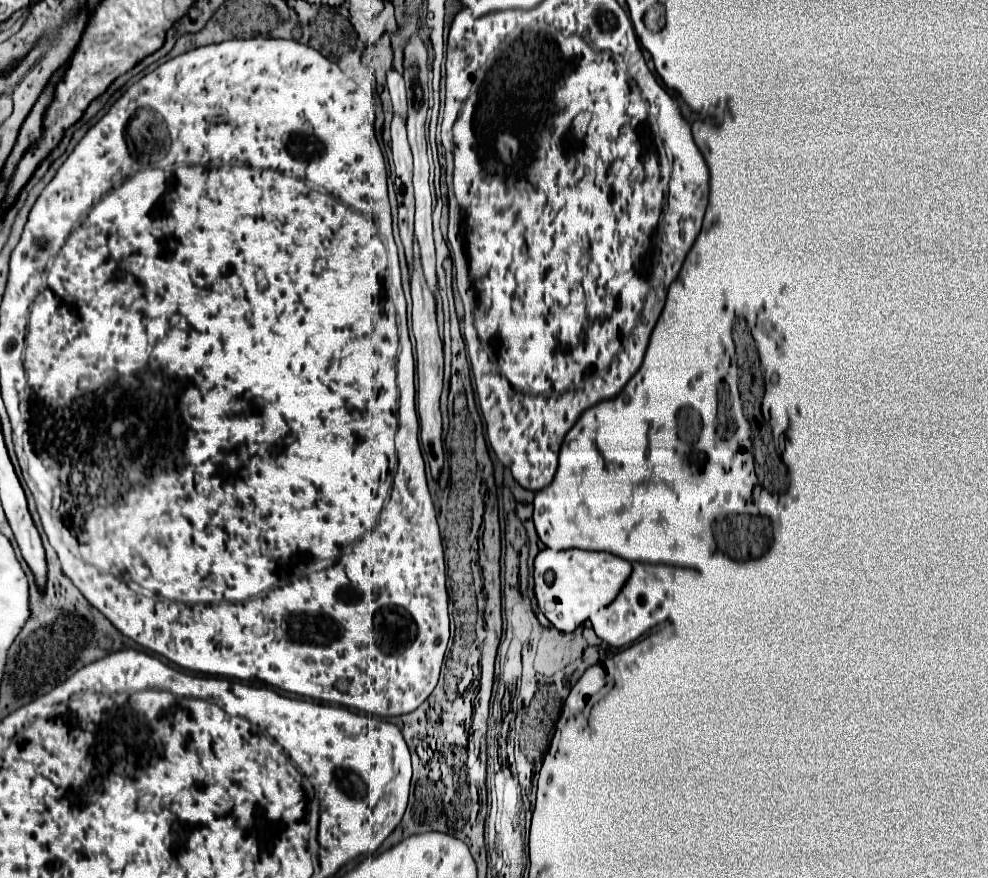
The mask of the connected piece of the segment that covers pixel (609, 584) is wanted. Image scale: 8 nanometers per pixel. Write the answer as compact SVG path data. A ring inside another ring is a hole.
M542 550L534 560L534 592L540 612L562 632L574 632L592 612L606 608L632 574L632 564L608 552L586 550ZM552 574L552 580L548 580Z

